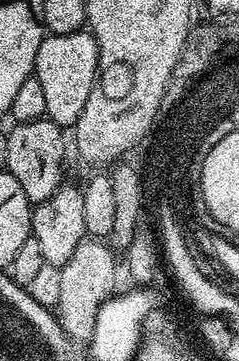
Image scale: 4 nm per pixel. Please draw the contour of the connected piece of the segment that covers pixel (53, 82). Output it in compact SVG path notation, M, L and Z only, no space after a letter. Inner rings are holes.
M91 32L48 35L38 47L34 75L46 94L46 117L61 127L69 127L84 113L88 96L96 85L96 68L101 68L100 48Z

